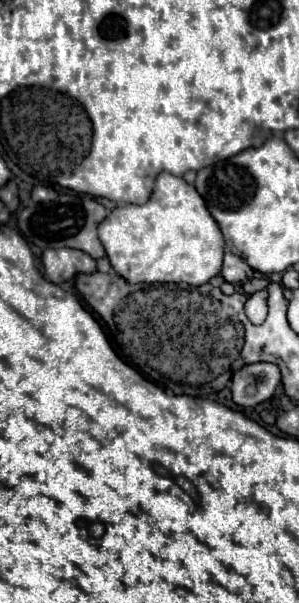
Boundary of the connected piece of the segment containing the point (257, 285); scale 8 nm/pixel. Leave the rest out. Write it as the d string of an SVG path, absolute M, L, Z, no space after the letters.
M254 276L254 278L250 278L250 280L246 280L244 282L244 292L246 294L254 294L254 292L258 292L258 290L264 290L264 288L268 288L268 278L266 276Z

